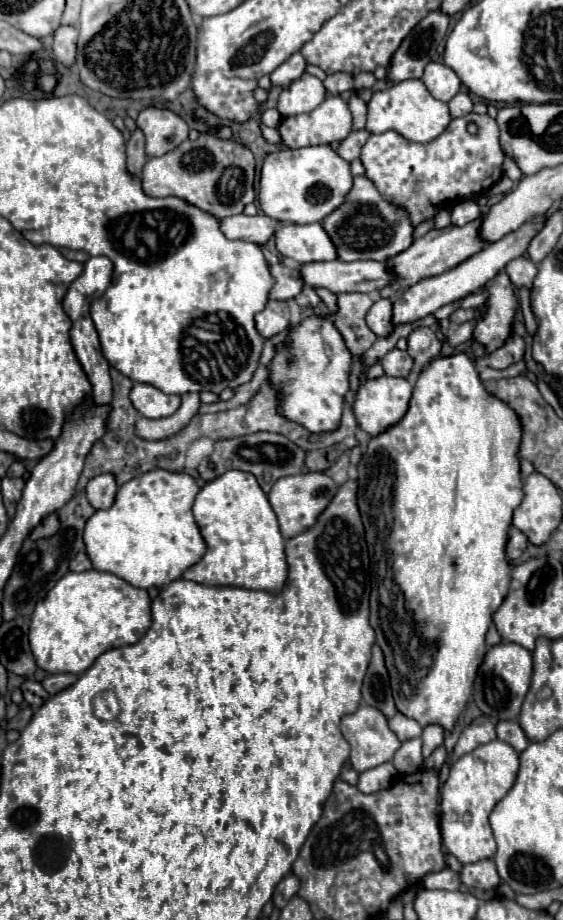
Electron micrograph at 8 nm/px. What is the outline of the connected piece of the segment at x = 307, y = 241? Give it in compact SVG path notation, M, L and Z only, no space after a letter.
M320 222L314 224L282 224L276 232L276 248L282 256L300 264L336 260L338 252Z

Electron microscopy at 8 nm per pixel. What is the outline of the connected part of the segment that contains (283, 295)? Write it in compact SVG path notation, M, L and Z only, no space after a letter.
M282 262L270 266L270 272L276 278L276 284L274 284L272 292L270 292L272 300L292 300L304 288L304 280L300 278L298 270L288 268Z

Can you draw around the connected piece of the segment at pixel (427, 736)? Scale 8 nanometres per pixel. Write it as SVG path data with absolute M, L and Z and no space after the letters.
M428 724L424 728L424 732L422 732L422 740L424 740L422 754L424 754L424 758L428 758L432 754L432 750L444 742L444 734L446 734L446 730L440 724Z

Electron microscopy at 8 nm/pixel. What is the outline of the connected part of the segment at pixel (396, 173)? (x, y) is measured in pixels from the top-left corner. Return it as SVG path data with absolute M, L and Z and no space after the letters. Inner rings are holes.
M470 112L466 116L454 118L450 126L432 142L418 144L410 142L398 132L372 134L362 148L362 162L366 166L366 176L376 184L376 188L390 202L404 206L410 212L412 224L418 226L422 220L432 218L436 210L450 206L460 196L486 192L494 182L502 178L504 152L500 148L500 130L494 118L488 114L480 116ZM468 122L478 126L476 134L468 132Z

